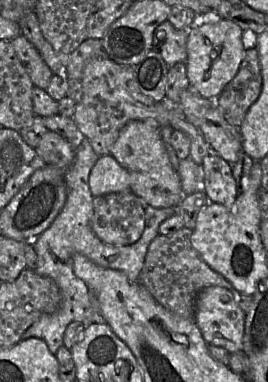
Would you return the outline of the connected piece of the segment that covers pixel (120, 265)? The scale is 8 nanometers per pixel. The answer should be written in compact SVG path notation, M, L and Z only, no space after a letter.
M83 138L76 148L75 159L65 174L67 195L65 204L53 223L31 242L37 254L34 271L54 280L60 289L62 300L58 310L54 313L42 315L23 333L22 340L42 339L54 355L61 346L64 346L63 335L71 322L81 322L85 327L93 323L105 323L97 297L86 283L73 272L73 256L81 254L100 267L120 271L131 282L138 282L148 247L159 235L160 224L176 213L176 207L155 208L148 205L145 212L145 228L137 242L120 247L109 246L101 242L90 225L94 197L89 187L90 172L99 158L90 142Z

